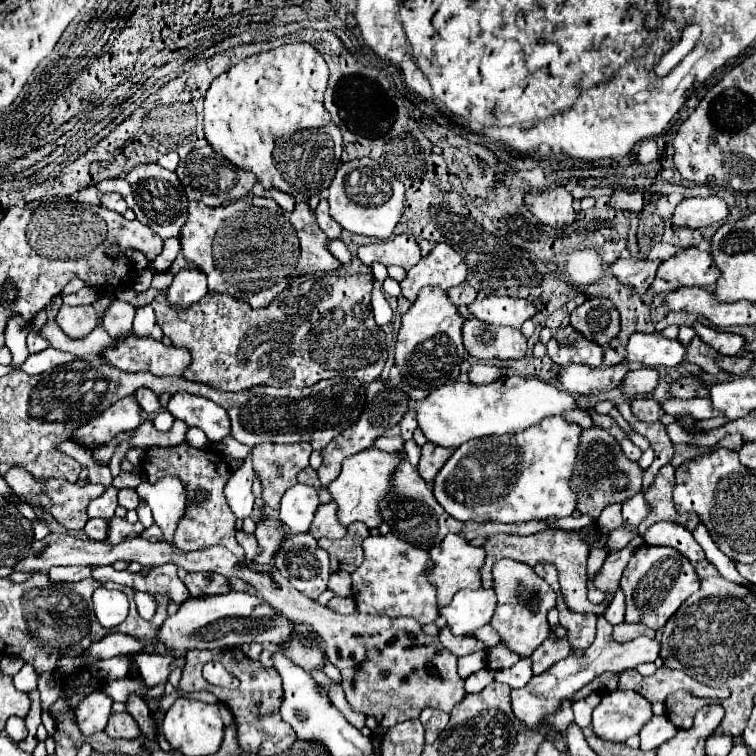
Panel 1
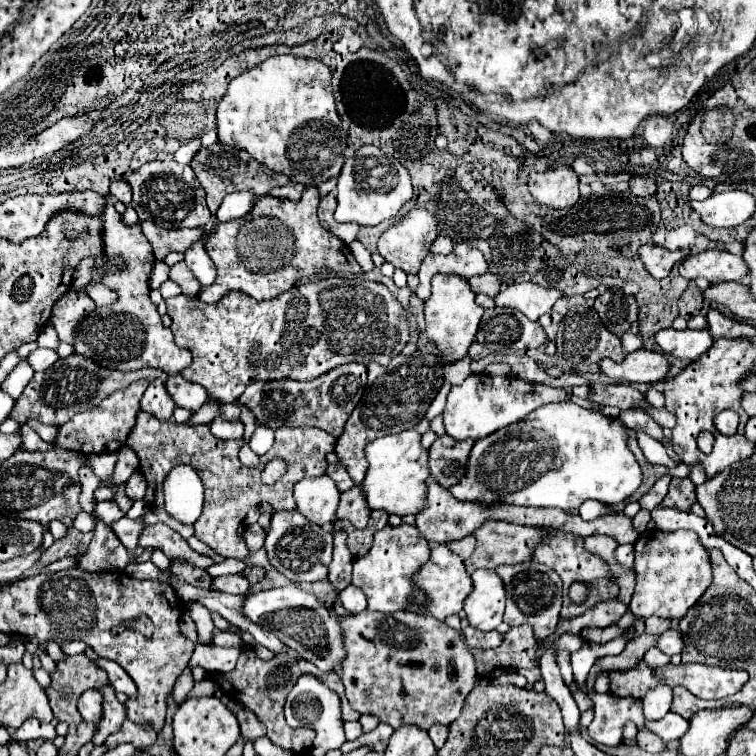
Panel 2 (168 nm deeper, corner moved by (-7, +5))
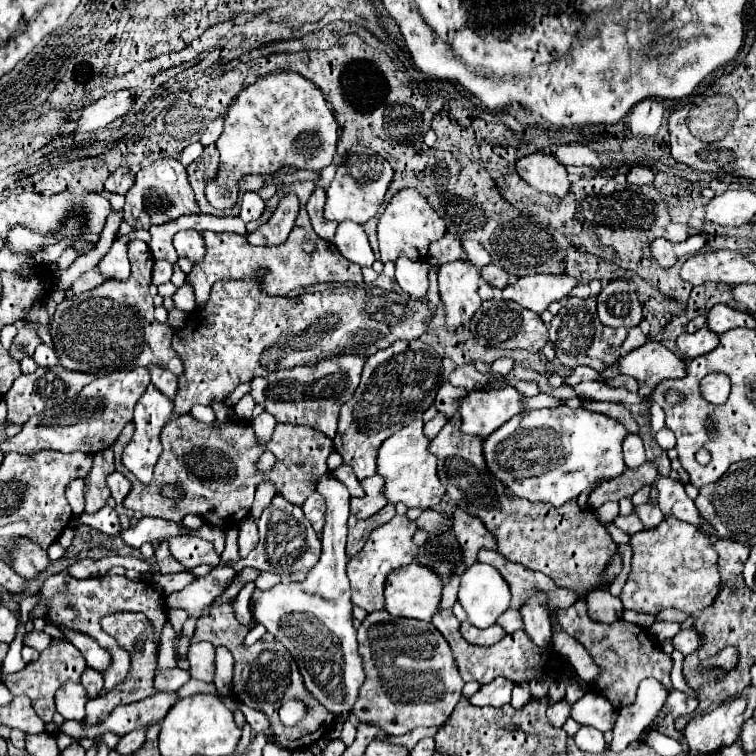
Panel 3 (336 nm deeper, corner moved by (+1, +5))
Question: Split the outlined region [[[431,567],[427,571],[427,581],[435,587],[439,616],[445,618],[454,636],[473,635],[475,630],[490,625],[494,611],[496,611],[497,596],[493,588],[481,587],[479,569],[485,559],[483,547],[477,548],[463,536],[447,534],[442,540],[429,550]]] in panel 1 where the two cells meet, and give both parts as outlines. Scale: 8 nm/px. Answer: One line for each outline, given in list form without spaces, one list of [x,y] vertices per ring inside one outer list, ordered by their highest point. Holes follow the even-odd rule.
[[[450,533],[445,536],[442,542],[430,548],[429,556],[431,567],[427,571],[427,581],[435,587],[439,608],[445,608],[451,604],[458,591],[463,589],[476,590],[481,587],[479,569],[485,559],[483,547],[477,548],[465,540],[463,536]]]
[[[493,588],[463,589],[456,593],[451,604],[439,608],[454,636],[473,635],[475,630],[490,625],[496,611],[497,596]]]

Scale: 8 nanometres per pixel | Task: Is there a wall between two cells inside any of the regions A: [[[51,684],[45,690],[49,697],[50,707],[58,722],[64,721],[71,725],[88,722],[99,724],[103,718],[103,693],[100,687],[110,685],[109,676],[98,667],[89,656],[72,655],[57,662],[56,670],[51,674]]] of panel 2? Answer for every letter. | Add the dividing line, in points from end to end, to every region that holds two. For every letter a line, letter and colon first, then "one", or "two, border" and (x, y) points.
A: two, border (99, 687), (87, 688), (78, 697), (76, 704), (77, 712), (84, 721)

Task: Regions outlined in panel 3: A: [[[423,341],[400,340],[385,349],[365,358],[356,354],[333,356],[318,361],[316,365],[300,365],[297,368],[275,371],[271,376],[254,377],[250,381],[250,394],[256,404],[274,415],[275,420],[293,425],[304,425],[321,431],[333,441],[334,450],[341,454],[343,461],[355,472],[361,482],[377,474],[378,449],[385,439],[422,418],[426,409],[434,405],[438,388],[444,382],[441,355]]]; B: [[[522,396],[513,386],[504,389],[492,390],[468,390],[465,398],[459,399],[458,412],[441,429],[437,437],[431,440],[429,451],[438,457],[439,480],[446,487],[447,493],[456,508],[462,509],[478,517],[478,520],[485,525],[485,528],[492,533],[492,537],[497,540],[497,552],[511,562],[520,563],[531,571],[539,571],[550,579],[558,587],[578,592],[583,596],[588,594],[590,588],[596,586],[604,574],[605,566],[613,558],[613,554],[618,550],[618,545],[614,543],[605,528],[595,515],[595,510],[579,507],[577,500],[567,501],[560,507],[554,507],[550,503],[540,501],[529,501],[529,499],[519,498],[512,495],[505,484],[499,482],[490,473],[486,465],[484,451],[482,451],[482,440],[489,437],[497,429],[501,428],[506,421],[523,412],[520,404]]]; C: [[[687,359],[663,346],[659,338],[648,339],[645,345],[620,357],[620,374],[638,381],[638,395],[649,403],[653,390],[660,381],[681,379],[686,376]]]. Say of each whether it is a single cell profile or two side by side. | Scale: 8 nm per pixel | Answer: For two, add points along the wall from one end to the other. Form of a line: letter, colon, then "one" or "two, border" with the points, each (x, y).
A: two, border (366, 358), (359, 382), (352, 396), (339, 409), (337, 429), (332, 439)
B: two, border (457, 412), (461, 418), (460, 429), (468, 435), (477, 435), (482, 439)
C: one

